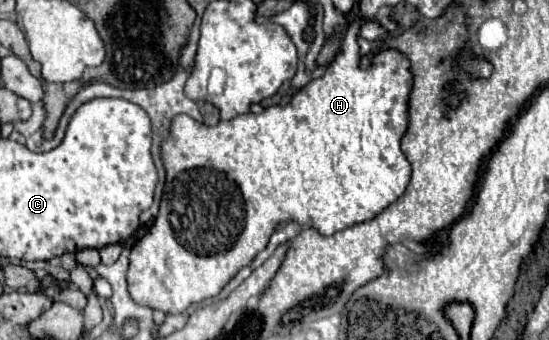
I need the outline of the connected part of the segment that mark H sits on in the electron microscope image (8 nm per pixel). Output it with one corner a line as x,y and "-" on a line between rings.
356,17
348,31
346,31
346,39
342,45
340,55
336,57
336,61
332,61
326,69
326,73
314,81
310,81
306,87
302,87
294,99
286,105
274,105
274,107
266,107
260,115
254,113
246,113
246,115
238,115
230,121
218,121
216,125
204,125
196,119
192,119
190,115
176,115
170,121
170,129
168,129
168,139
160,145
160,153
162,153
162,165
166,169
166,185
164,185
164,195
160,201
160,211
154,219
154,225
150,227
148,235
144,235
130,251
130,267
128,267
128,291
132,295
132,299
140,305
148,305
150,309
160,309
162,313
182,313
186,311
192,303
200,303
204,299
216,297
224,285
242,269
246,267
266,245
270,235
274,233
276,225
282,221
296,221
300,225
306,227
314,227
316,231
320,231
322,235
334,235
336,231
342,231
354,223
362,223
368,219
374,219
378,213
382,213
390,203
394,203
404,191
406,185
410,183
410,163
406,159
406,155
400,149
400,141
406,133
408,127
408,97
412,91
412,73
410,73
410,61
406,61
404,53
398,53
396,49
384,49
378,51
372,57
370,67
364,71
358,67
360,55
358,55
358,31
360,27
366,23
368,19
364,17

